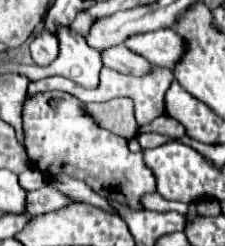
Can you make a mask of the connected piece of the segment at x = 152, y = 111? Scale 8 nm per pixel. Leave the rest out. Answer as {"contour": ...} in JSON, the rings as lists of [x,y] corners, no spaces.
{"contour":[[[154,65],[154,67],[150,69],[150,73],[144,75],[144,77],[122,75],[122,73],[112,71],[112,69],[102,69],[102,71],[100,71],[100,85],[98,85],[96,89],[82,89],[80,85],[76,85],[74,81],[68,81],[68,79],[64,79],[64,77],[48,77],[48,79],[42,79],[42,81],[32,81],[30,87],[28,87],[28,93],[30,93],[30,95],[36,95],[36,93],[60,89],[60,91],[66,91],[66,93],[78,97],[78,99],[84,101],[84,103],[90,103],[90,101],[102,103],[102,101],[110,101],[110,99],[114,99],[114,97],[130,97],[130,99],[134,101],[134,113],[136,113],[138,125],[148,125],[150,121],[154,121],[154,117],[158,117],[158,115],[164,113],[164,101],[162,101],[162,97],[164,97],[164,93],[166,93],[166,89],[170,89],[172,81],[174,81],[172,71],[166,69],[166,67],[158,67],[158,65]]]}

